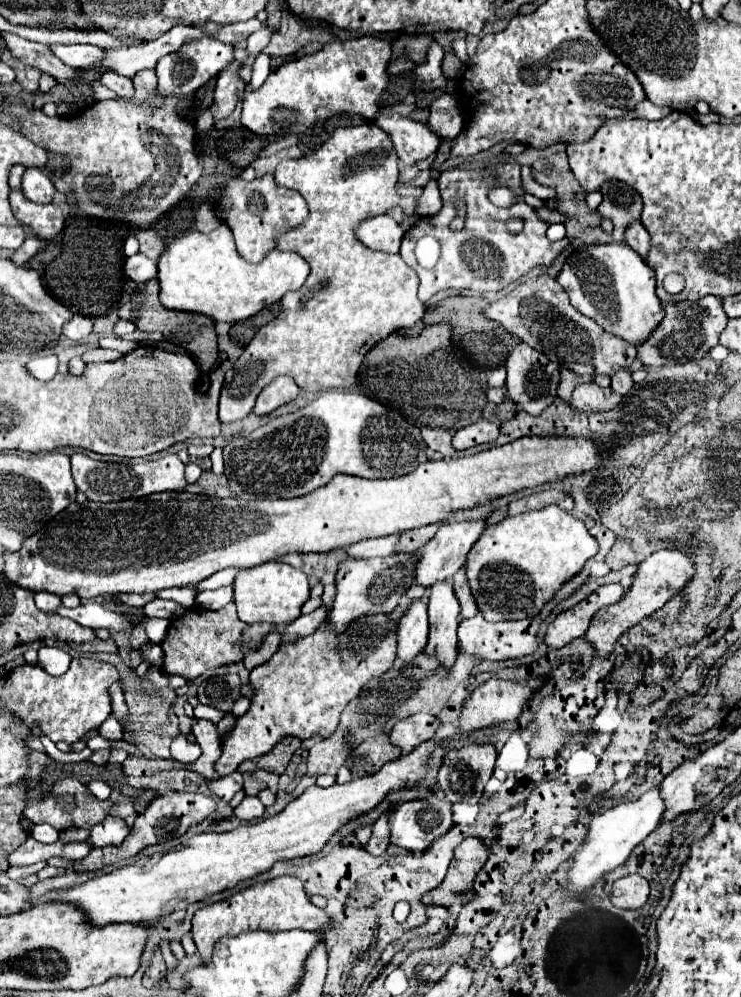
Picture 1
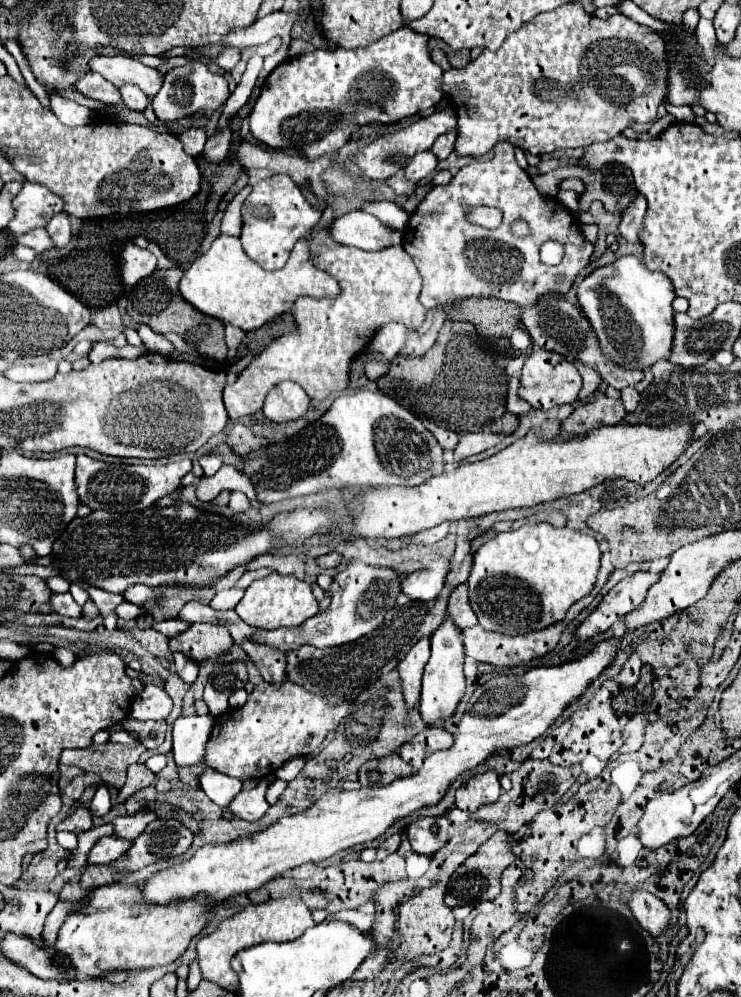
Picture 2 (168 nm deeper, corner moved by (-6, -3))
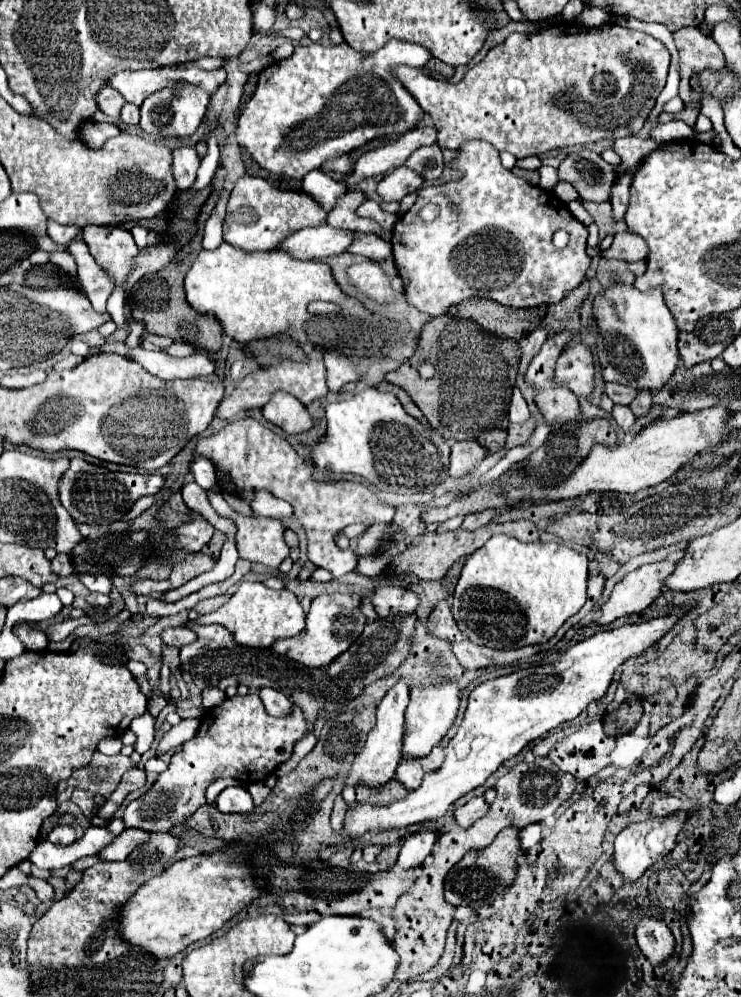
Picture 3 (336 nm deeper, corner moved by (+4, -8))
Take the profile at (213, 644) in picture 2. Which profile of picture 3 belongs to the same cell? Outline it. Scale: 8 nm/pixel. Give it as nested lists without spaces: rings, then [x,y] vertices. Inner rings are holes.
[[[187,626],[165,628],[165,630],[161,632],[161,640],[163,640],[163,644],[167,644],[167,646],[177,646],[177,648],[181,648],[181,646],[187,646],[187,644],[195,642],[195,632],[193,632],[191,628],[187,628]]]

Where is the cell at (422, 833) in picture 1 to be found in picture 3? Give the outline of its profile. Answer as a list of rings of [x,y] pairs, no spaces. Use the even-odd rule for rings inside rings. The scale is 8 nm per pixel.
[[[423,830],[423,832],[417,832],[417,834],[409,836],[409,838],[405,838],[403,844],[401,844],[397,864],[401,868],[421,866],[425,862],[425,858],[431,854],[435,840],[437,840],[437,834],[429,832],[429,830]]]

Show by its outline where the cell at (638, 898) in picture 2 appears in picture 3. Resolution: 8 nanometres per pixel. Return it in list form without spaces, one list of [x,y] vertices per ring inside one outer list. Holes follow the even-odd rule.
[[[643,916],[637,922],[635,938],[637,938],[641,952],[647,956],[647,960],[653,966],[665,962],[675,950],[675,938],[673,938],[671,930],[665,926],[665,922],[661,922],[657,918]]]

